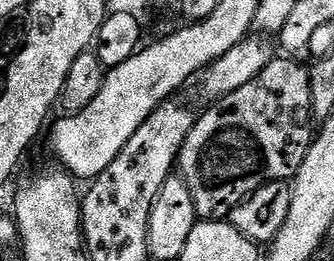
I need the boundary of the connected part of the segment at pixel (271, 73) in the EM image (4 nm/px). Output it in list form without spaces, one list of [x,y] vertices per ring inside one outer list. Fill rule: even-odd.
[[[285,55],[278,56],[251,83],[231,91],[231,95],[212,102],[205,114],[193,122],[191,131],[181,148],[179,177],[191,191],[195,211],[202,221],[224,221],[229,212],[243,203],[259,187],[272,181],[289,181],[303,167],[307,151],[315,136],[309,69],[302,62]]]

